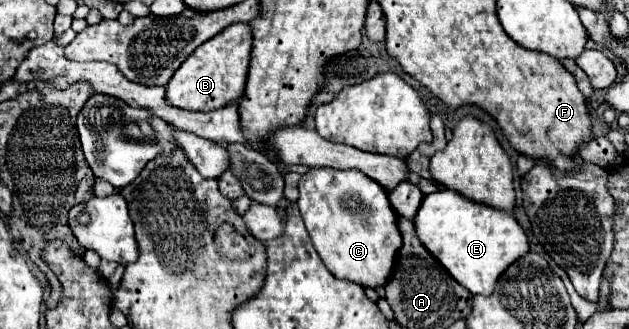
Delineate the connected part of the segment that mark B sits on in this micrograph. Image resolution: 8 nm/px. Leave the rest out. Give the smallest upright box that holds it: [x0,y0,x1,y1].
[165,24,251,112]

